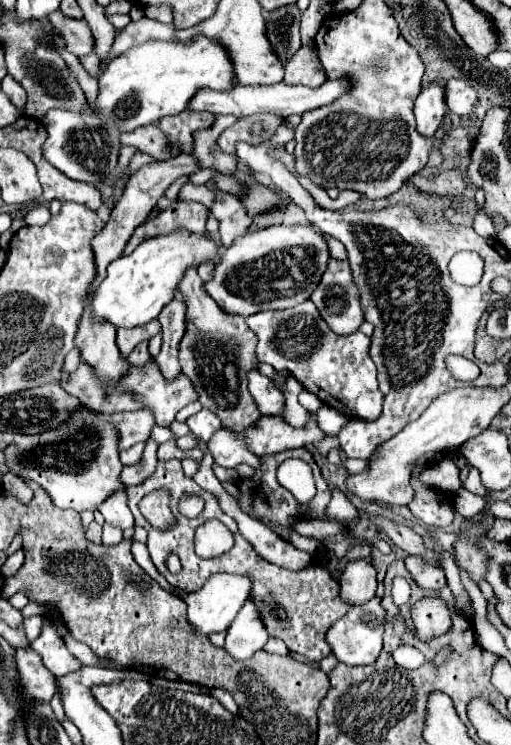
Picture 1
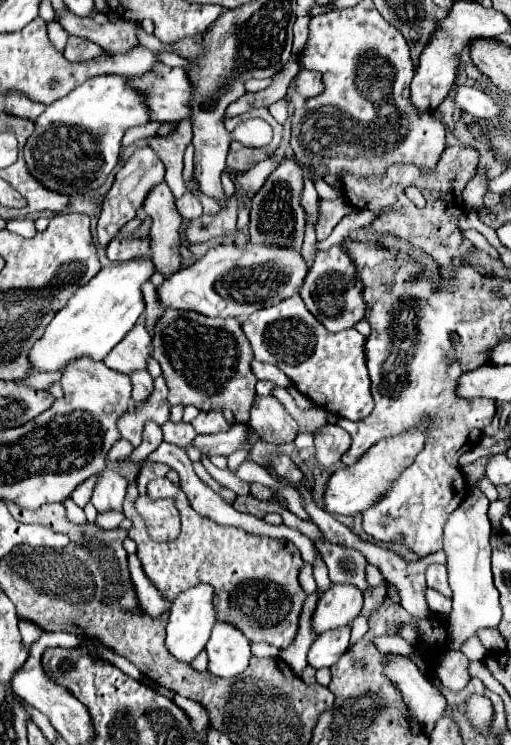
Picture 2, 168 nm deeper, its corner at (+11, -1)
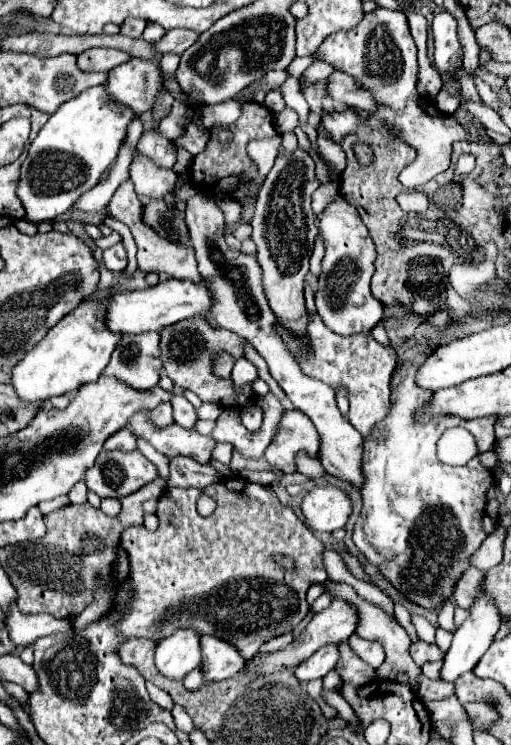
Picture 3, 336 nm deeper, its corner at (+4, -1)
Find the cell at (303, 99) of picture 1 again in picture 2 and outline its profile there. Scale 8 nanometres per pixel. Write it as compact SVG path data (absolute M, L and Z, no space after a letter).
M156 64L132 84L146 92L146 104L152 120L180 122L192 116L192 82L188 80L186 70Z

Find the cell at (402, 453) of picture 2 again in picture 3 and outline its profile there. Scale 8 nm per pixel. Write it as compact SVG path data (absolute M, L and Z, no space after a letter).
M319 484L303 498L305 524L317 532L333 532L345 526L351 514L349 498L335 486Z

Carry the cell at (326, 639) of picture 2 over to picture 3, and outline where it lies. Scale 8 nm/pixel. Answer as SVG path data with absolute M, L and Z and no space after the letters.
M327 644L323 648L319 648L319 652L315 652L311 658L307 658L303 664L299 664L293 674L299 682L311 682L315 678L323 678L329 670L335 668L339 660L339 650L335 644Z

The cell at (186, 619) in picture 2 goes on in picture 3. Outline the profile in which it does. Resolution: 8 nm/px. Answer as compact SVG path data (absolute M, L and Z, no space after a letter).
M177 630L155 648L155 666L169 680L183 680L199 664L199 634L193 630Z

